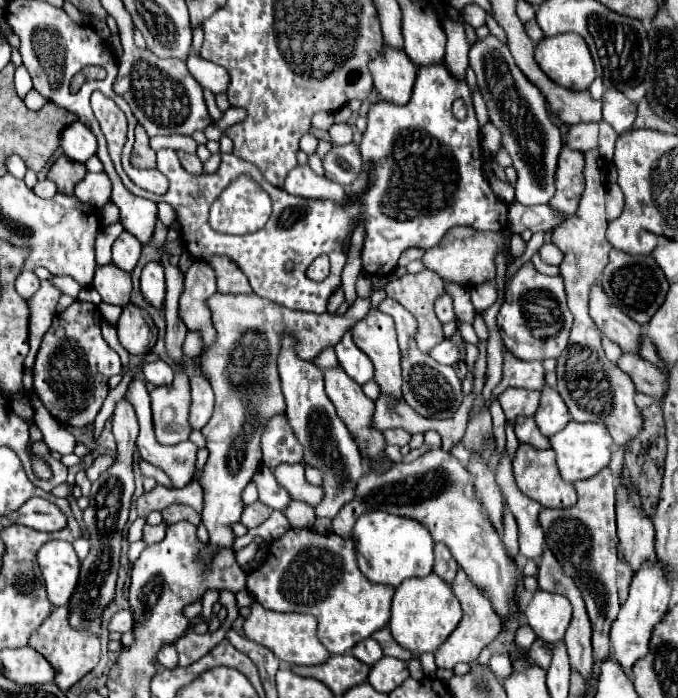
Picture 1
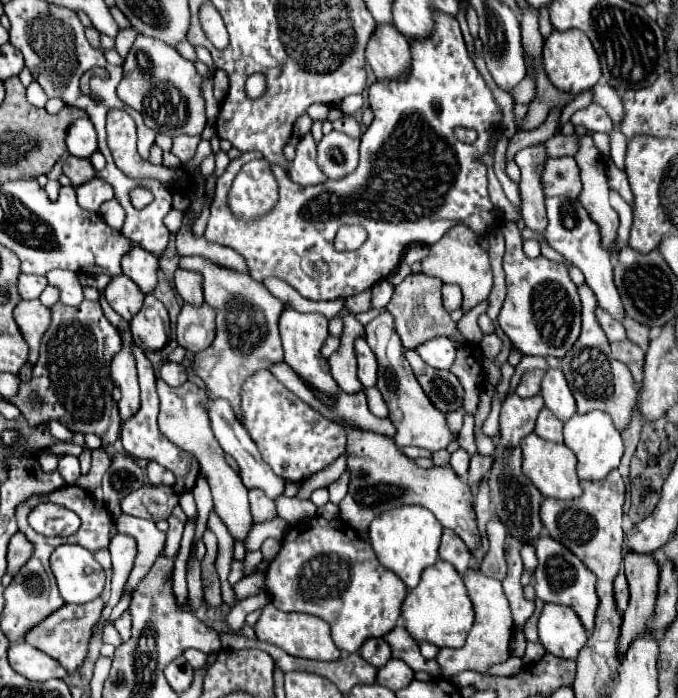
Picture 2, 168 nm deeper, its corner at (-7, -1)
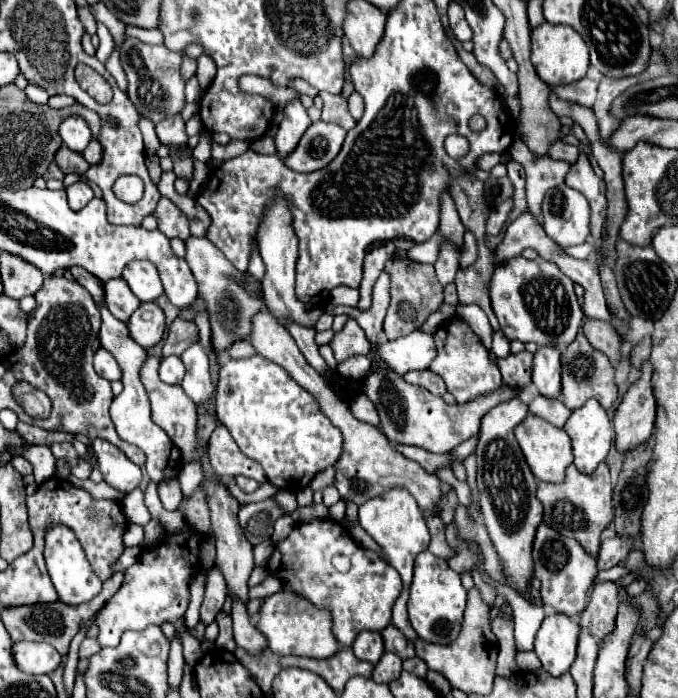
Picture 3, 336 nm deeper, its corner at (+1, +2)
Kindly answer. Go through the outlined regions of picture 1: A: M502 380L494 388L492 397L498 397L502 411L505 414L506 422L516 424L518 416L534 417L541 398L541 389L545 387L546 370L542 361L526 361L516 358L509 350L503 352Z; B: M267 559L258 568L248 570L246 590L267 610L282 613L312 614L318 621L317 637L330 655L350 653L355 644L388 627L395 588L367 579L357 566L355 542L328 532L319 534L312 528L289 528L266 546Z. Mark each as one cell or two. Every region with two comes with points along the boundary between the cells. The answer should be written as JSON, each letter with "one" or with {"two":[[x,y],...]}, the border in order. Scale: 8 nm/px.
{"A":{"two":[[539,391],[511,387],[498,397]]},"B":"one"}

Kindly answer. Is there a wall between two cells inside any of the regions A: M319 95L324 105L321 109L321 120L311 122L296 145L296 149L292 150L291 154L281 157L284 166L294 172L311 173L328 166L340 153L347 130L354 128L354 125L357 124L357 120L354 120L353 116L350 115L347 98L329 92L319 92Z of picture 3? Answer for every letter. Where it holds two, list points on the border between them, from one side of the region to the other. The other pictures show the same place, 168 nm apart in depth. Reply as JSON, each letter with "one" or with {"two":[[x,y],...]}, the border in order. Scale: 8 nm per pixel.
{"A":{"two":[[321,120],[335,122],[346,130]]}}

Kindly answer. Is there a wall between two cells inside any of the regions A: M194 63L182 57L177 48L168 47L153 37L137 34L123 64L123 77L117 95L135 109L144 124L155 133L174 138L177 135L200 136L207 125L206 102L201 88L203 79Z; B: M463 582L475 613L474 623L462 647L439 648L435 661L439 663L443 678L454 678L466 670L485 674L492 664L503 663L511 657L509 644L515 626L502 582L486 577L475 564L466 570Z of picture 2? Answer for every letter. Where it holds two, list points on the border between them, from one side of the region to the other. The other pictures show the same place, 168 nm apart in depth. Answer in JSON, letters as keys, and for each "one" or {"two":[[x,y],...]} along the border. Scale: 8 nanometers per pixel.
{"A":"one","B":"one"}

